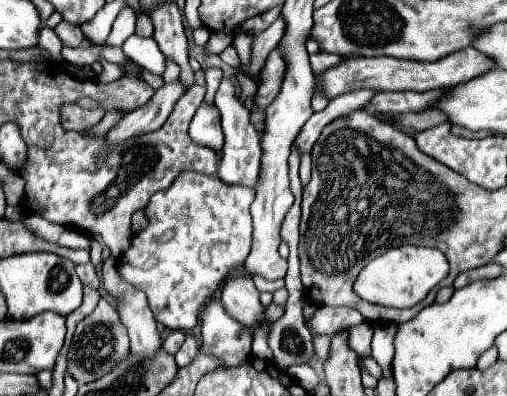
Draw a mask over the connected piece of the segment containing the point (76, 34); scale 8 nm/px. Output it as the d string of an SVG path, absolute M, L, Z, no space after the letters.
M62 20L54 30L56 30L56 34L62 38L62 44L64 44L64 46L80 46L80 44L88 42L88 38L82 34L80 26L72 26L72 24L64 22L64 20Z

